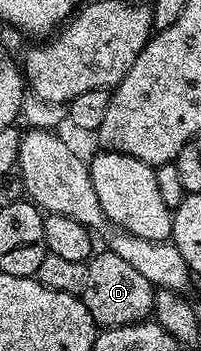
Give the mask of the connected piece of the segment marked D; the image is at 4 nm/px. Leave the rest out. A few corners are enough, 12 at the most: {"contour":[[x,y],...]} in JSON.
{"contour":[[90,257],[80,298],[99,329],[151,319],[156,289],[124,258]]}

